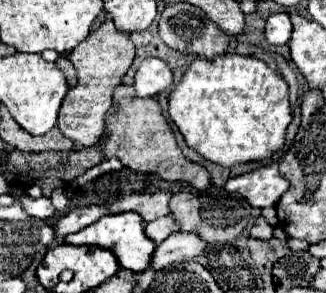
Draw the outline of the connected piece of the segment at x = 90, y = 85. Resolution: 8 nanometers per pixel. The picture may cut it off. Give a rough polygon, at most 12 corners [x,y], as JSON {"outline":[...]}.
{"outline":[[112,20],[68,58],[78,84],[58,128],[80,146],[102,136],[112,92],[134,60]]}

